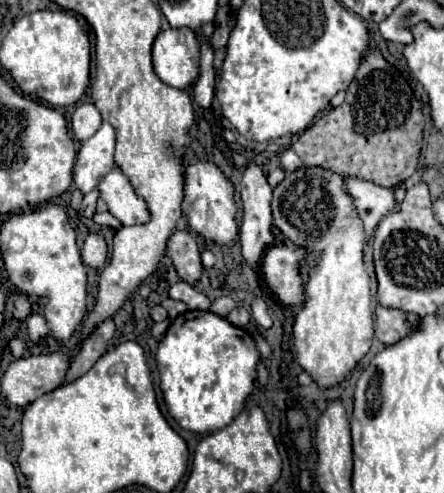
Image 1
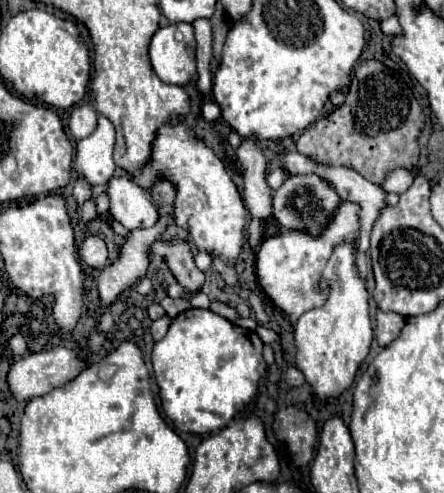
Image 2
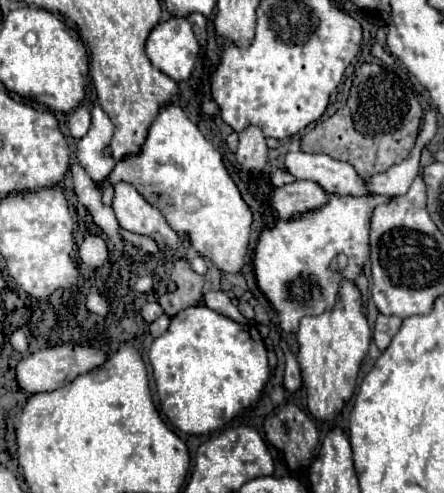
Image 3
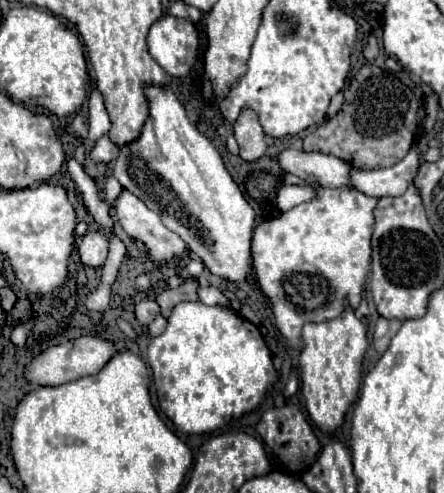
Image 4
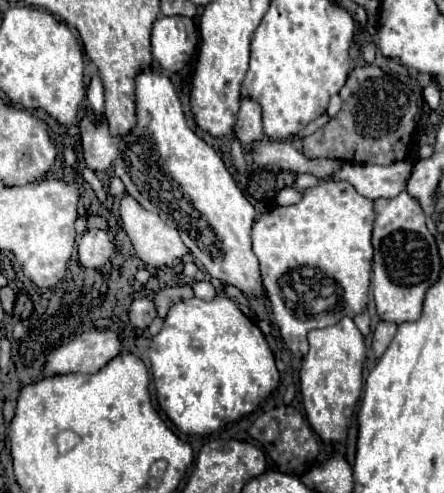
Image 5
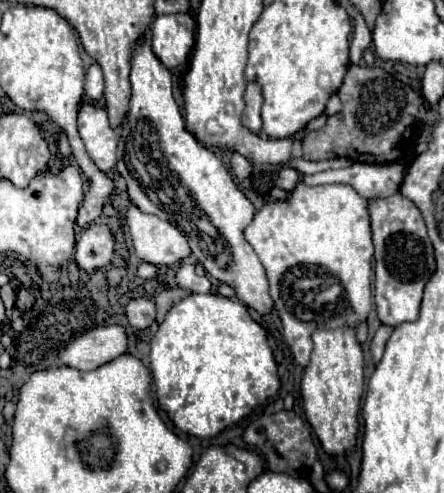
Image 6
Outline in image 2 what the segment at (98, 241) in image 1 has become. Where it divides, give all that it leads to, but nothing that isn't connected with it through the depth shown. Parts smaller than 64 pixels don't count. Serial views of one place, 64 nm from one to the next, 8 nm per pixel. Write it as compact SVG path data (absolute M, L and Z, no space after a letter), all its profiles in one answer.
M90 234L82 248L80 248L80 258L90 266L90 268L96 268L96 270L102 270L106 266L106 260L108 260L108 252L106 252L106 242L100 238L100 236L94 236Z

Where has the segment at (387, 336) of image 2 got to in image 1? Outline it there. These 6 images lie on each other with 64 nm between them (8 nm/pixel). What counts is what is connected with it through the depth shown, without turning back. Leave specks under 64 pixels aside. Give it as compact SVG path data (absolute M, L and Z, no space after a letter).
M380 306L376 308L376 338L384 344L396 344L398 340L406 338L408 334L412 334L416 330L420 322L420 316L410 316L404 310L396 310L396 308L386 308Z

